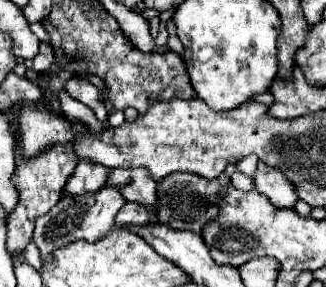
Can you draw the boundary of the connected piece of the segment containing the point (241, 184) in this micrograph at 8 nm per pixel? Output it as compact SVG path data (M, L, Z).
M235 171L231 175L231 185L237 187L237 189L241 189L241 191L251 191L253 189L253 179L247 177L247 175L243 175L243 173L239 173L239 171Z

